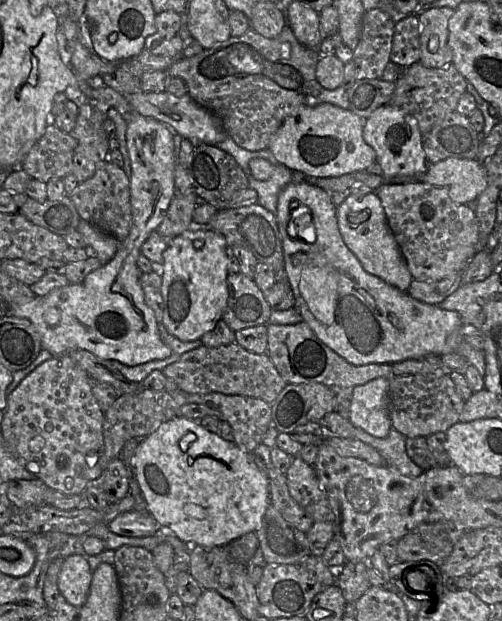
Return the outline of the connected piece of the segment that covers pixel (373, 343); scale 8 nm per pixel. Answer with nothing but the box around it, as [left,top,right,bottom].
[275,182,484,374]

